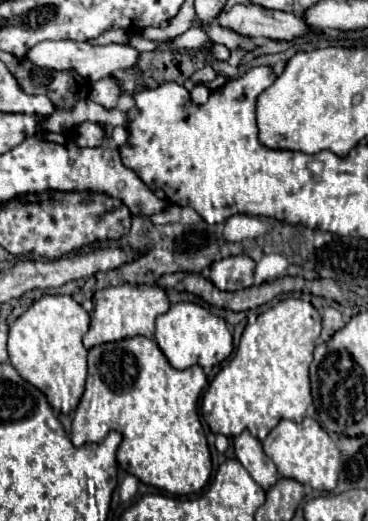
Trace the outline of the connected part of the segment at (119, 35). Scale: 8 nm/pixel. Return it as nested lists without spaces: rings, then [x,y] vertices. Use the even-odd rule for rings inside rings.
[[[110,28],[102,36],[90,40],[90,42],[92,44],[112,44],[112,42],[116,42],[116,44],[128,44],[130,42],[130,34],[126,30],[120,30],[120,28]]]

